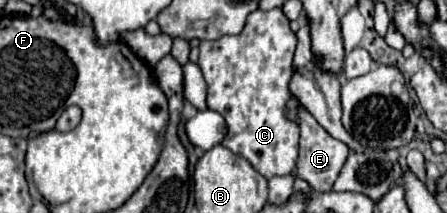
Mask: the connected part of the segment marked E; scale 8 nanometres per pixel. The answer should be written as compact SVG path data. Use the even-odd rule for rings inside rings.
M295 97L289 99L289 103L287 103L287 107L285 107L285 113L289 115L289 119L297 121L297 125L299 125L299 129L301 129L297 175L299 175L301 179L305 179L305 181L313 187L313 191L317 191L317 193L331 191L331 187L333 187L333 183L335 183L335 177L337 177L337 173L341 171L341 167L343 167L343 163L345 163L345 159L347 159L347 153L349 153L347 145L341 143L341 141L337 141L337 139L333 139L333 137L309 115L309 111L305 111L305 109L301 107L301 103L299 103Z

